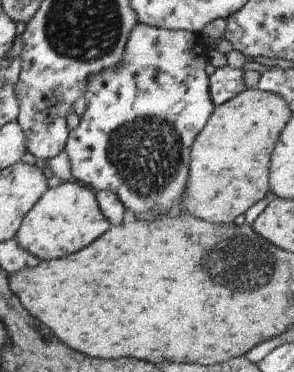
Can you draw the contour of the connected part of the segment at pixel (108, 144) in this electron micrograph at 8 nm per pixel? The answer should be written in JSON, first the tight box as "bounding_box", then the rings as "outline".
{"bounding_box":[63,23,216,221],"outline":[[[140,23],[134,26],[128,36],[124,60],[90,78],[87,93],[83,96],[88,106],[80,116],[78,127],[68,133],[63,148],[72,166],[71,180],[94,192],[114,192],[131,219],[155,221],[177,213],[188,184],[192,144],[216,108],[209,90],[209,76],[204,71],[208,52],[210,45],[198,33]]]}

